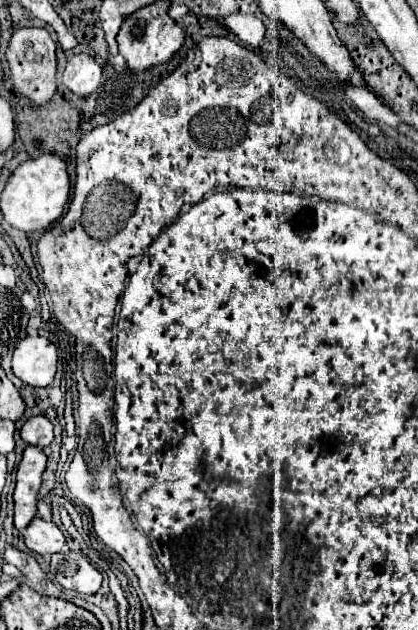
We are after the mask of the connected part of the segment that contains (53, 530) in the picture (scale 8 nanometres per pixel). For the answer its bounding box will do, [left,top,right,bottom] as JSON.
[23,518,65,556]

